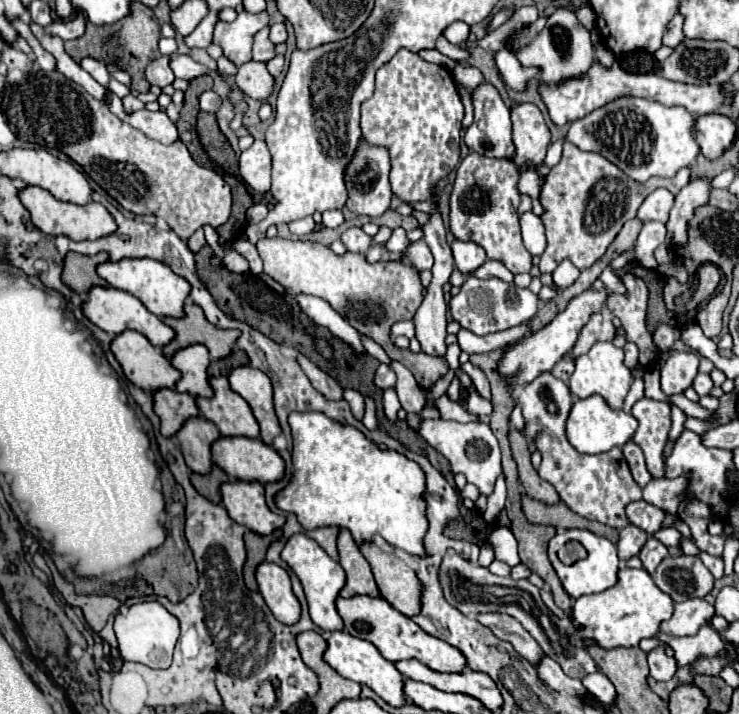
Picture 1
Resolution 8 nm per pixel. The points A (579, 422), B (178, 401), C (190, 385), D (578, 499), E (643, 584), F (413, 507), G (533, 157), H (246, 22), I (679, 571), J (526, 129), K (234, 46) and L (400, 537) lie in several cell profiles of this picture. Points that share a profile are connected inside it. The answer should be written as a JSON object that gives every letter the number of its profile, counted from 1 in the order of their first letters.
{"A":1,"B":2,"C":3,"D":4,"E":5,"F":6,"G":7,"H":8,"I":9,"J":7,"K":8,"L":6}

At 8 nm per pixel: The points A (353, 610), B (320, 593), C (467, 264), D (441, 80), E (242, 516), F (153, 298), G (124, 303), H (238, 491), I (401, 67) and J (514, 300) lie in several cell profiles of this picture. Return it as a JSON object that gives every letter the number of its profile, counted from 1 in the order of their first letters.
{"A":1,"B":2,"C":3,"D":4,"E":5,"F":6,"G":7,"H":5,"I":4,"J":8}

